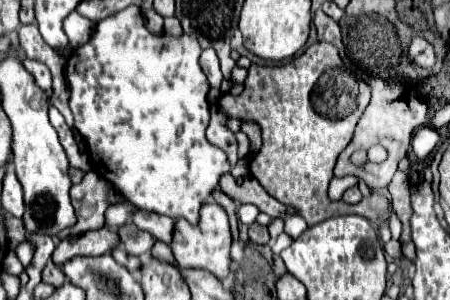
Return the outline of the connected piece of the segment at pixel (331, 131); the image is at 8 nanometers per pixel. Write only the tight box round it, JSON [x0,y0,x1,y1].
[217,41,389,227]

